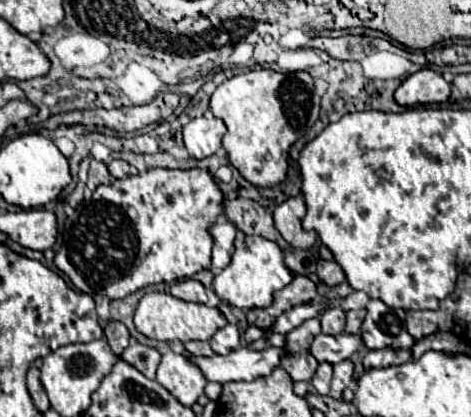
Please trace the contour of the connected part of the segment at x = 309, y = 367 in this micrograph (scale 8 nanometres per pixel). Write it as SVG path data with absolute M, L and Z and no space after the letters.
M310 318L286 334L286 344L284 344L286 354L280 358L280 366L290 374L294 382L298 380L308 382L318 368L316 358L308 352L316 334L320 334L318 318Z

